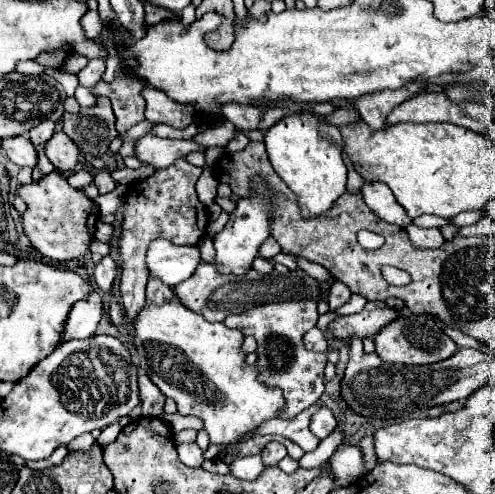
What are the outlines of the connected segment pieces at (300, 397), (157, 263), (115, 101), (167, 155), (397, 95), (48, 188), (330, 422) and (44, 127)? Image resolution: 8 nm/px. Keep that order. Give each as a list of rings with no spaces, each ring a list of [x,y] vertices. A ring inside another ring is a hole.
[[[282,301],[260,305],[244,315],[230,315],[224,325],[238,329],[242,335],[252,335],[258,343],[256,369],[258,379],[270,389],[280,389],[284,393],[284,407],[278,413],[280,419],[294,419],[306,407],[316,403],[324,393],[324,367],[328,363],[324,353],[314,353],[304,347],[304,335],[318,321],[314,301]]]
[[[152,241],[148,247],[150,277],[160,277],[166,285],[178,285],[188,279],[202,261],[198,245],[172,245],[168,241]]]
[[[118,71],[112,83],[100,81],[92,91],[94,95],[106,95],[112,101],[118,133],[124,133],[136,123],[144,121],[146,101],[140,95],[142,87],[144,83],[140,83],[140,79],[128,79],[128,75],[120,75]]]
[[[146,135],[136,141],[134,153],[142,163],[152,165],[154,169],[164,169],[164,167],[170,167],[176,159],[186,157],[190,151],[196,151],[196,149],[202,149],[202,147],[198,147],[194,141],[172,141],[172,139]]]
[[[412,81],[410,85],[396,89],[396,91],[378,91],[374,95],[366,95],[360,97],[358,101],[354,101],[354,107],[360,111],[362,121],[372,129],[378,131],[384,127],[384,119],[386,115],[400,105],[402,101],[406,101],[410,95],[416,95],[422,89],[422,81]]]
[[[52,171],[40,181],[20,185],[18,195],[28,205],[28,209],[22,215],[24,233],[42,257],[50,261],[70,261],[90,253],[90,243],[94,241],[96,231],[94,201],[82,189],[70,187],[64,173]]]
[[[322,407],[314,417],[312,417],[312,423],[310,423],[310,429],[312,433],[318,437],[318,439],[326,439],[334,429],[336,429],[336,419],[332,415],[332,411],[328,407]]]
[[[44,121],[44,123],[36,125],[36,127],[32,127],[28,135],[30,135],[32,145],[40,147],[40,145],[44,145],[54,135],[54,123],[52,121]]]

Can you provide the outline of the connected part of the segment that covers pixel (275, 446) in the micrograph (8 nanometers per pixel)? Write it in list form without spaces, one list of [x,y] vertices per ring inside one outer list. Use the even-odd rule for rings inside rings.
[[[278,441],[268,443],[268,445],[264,447],[264,451],[262,451],[262,459],[264,459],[266,465],[278,465],[278,461],[284,459],[286,455],[288,455],[288,453],[286,453],[286,447],[284,447],[282,443],[278,443]]]

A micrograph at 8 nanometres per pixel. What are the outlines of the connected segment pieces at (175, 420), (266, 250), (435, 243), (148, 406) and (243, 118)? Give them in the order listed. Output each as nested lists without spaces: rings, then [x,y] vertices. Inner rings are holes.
[[[164,413],[162,417],[164,417],[164,421],[170,423],[170,427],[172,427],[174,433],[178,433],[178,431],[182,431],[182,429],[194,429],[199,431],[203,428],[203,421],[193,415],[182,416],[180,413],[166,415],[166,413]]]
[[[268,237],[268,239],[262,243],[262,247],[260,247],[258,255],[262,257],[262,259],[272,261],[280,251],[282,251],[282,249],[280,249],[280,245],[278,245],[272,237]]]
[[[408,225],[406,231],[408,231],[408,235],[416,247],[436,249],[436,247],[442,247],[442,243],[444,243],[444,237],[438,229],[422,229],[416,225]]]
[[[140,375],[138,385],[140,385],[142,415],[144,417],[160,417],[164,413],[164,401],[166,401],[162,391],[150,381],[148,375]]]
[[[228,103],[228,107],[222,105],[222,115],[232,121],[240,131],[252,131],[258,129],[264,111],[254,105],[242,105],[242,103]]]

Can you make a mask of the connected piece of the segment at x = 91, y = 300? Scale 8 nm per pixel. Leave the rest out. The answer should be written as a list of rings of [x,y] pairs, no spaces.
[[[96,291],[88,293],[84,299],[74,303],[74,307],[70,309],[68,319],[64,323],[64,329],[60,333],[60,343],[68,341],[68,339],[92,337],[96,331],[96,325],[100,323],[102,309],[104,309],[104,301],[102,301],[100,293],[96,293]]]

